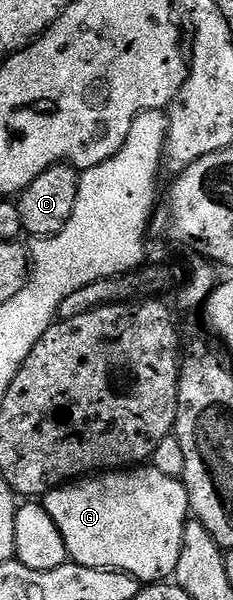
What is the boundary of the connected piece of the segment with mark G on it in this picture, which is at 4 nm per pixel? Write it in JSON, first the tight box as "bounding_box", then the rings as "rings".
{"bounding_box":[43,466,191,582],"rings":[[[151,466],[109,470],[53,488],[45,493],[43,503],[47,514],[51,514],[51,522],[55,522],[59,534],[63,534],[72,563],[125,572],[138,582],[165,582],[176,573],[185,525],[191,516],[189,495],[181,480],[167,478],[167,474],[159,474],[159,470]]]}

